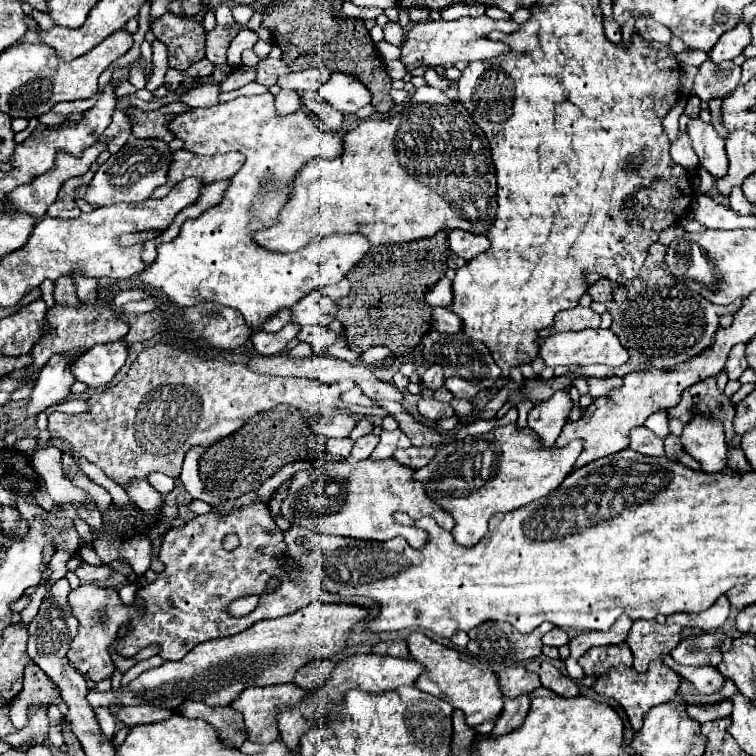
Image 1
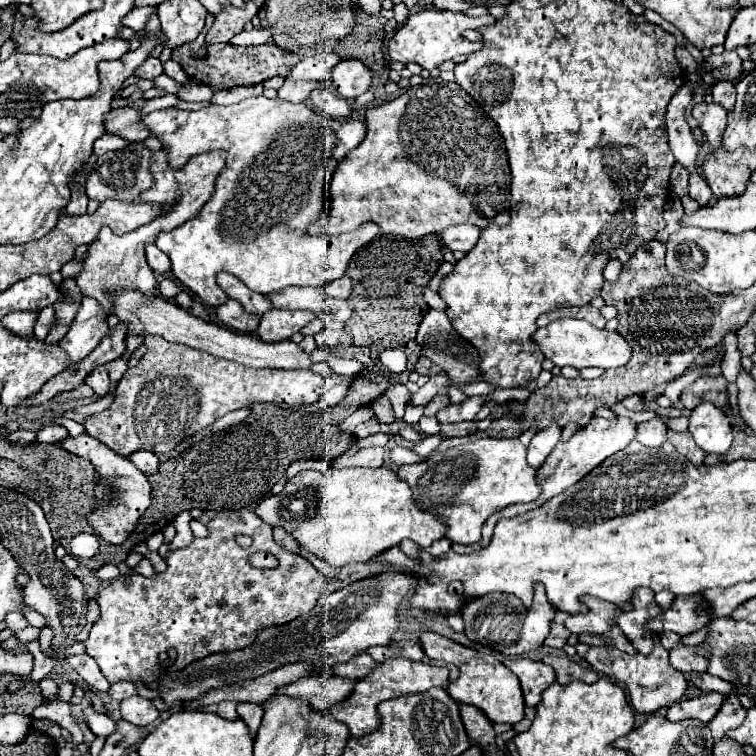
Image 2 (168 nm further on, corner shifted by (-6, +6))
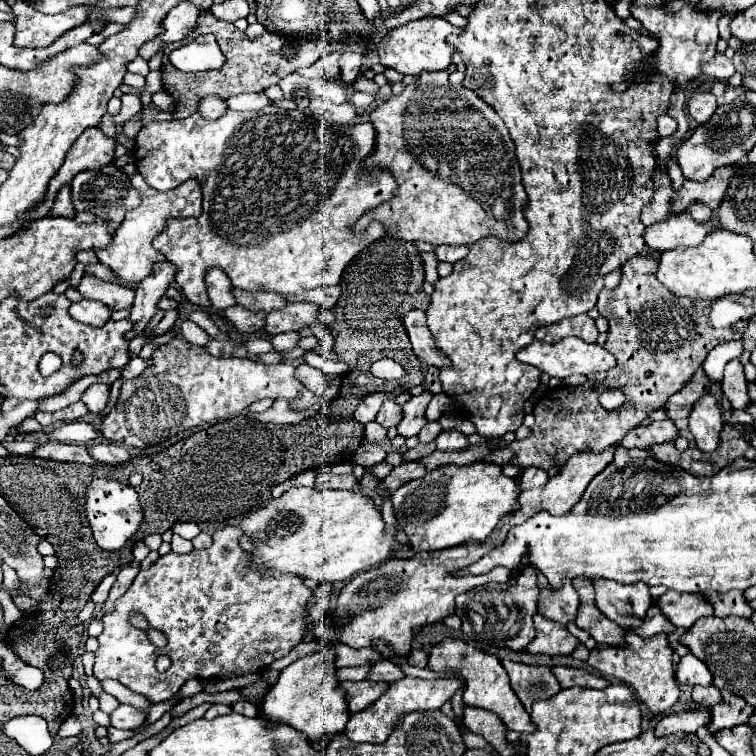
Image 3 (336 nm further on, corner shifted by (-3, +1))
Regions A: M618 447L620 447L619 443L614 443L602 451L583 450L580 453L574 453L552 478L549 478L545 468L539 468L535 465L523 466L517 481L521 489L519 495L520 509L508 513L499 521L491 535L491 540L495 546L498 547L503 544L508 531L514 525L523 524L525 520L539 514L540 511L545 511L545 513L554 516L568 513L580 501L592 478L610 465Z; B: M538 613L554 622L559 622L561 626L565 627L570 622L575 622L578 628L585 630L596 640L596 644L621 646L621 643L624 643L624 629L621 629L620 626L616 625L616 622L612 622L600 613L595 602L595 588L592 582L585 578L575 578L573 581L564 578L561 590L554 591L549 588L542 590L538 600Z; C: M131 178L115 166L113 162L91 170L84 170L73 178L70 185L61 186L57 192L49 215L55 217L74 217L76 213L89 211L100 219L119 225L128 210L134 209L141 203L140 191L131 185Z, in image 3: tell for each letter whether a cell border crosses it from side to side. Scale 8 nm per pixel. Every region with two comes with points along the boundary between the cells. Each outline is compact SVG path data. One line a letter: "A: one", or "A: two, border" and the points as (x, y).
A: two, border (549, 478), (543, 485), (521, 490)
B: two, border (573, 581), (571, 584), (579, 598), (575, 621)
C: two, border (69, 185), (73, 208), (77, 212)

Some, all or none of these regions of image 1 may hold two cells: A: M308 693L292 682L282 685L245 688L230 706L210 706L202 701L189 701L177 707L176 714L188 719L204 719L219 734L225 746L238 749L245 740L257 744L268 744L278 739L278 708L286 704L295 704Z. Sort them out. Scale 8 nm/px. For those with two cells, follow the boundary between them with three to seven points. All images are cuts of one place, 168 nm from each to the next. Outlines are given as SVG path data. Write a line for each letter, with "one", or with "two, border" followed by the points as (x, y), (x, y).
A: two, border (229, 706), (241, 716), (240, 721), (246, 739)

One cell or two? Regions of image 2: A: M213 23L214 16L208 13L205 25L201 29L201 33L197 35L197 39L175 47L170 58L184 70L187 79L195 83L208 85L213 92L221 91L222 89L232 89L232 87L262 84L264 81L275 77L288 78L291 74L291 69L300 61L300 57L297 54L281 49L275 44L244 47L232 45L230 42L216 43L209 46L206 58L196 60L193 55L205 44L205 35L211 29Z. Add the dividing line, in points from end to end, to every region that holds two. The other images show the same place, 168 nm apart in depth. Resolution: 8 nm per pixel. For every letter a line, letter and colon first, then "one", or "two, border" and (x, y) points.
A: one

